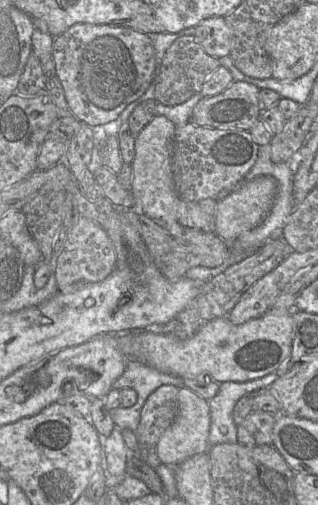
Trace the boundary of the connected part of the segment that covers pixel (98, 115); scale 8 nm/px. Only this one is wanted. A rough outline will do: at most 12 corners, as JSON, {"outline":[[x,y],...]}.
{"outline":[[74,24],[52,57],[73,115],[97,130],[155,74],[150,35]]}

